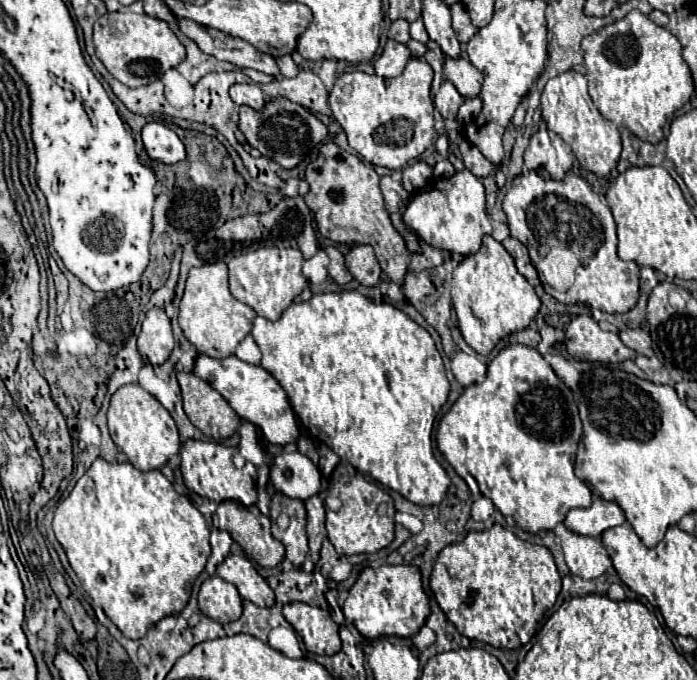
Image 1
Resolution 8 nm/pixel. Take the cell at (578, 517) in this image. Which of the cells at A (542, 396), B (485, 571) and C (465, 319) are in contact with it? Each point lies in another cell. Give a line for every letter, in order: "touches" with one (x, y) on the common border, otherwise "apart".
A: touches (577, 507)
B: apart
C: apart

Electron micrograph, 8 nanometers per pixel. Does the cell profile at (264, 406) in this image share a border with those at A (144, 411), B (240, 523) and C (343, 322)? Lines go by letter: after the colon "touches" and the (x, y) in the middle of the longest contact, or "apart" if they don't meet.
A: apart
B: apart
C: touches (281, 386)

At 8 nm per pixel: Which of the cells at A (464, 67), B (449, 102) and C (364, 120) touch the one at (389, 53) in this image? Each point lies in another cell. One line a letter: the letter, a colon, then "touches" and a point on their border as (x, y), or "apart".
A: apart
B: apart
C: touches (397, 75)

